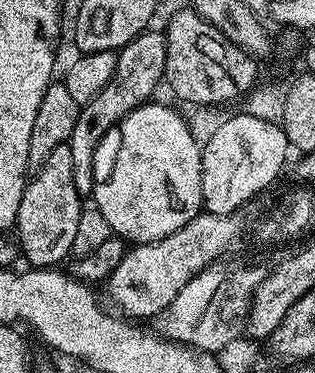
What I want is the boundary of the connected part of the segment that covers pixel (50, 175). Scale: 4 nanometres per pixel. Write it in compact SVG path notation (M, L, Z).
M69 144L55 147L44 167L40 167L27 180L24 187L24 195L20 199L20 211L18 212L18 224L16 226L16 240L20 246L20 253L23 258L27 257L29 264L34 267L58 267L62 260L73 254L72 242L76 239L76 226L80 223L80 215L84 208L84 199L76 191L74 172L72 171L72 151Z

